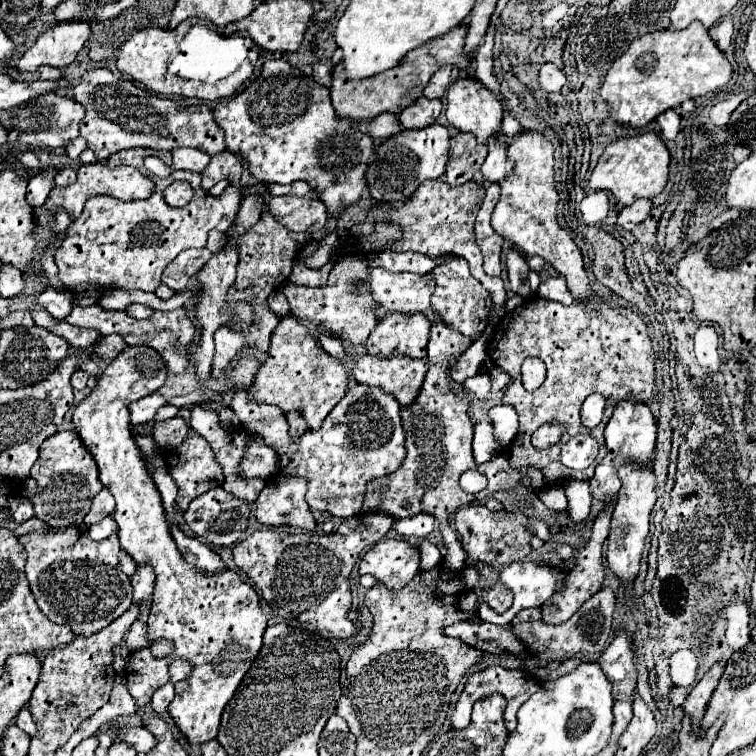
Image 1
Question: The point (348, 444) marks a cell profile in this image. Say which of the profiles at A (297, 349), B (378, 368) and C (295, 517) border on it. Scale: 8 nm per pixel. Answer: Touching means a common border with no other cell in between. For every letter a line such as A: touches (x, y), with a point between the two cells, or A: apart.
A: touches (264, 402)
B: touches (383, 390)
C: touches (306, 486)

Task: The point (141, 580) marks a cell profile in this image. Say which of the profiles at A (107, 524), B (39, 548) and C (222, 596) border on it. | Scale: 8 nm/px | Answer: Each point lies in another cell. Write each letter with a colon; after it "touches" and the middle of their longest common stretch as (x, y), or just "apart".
A: apart
B: touches (131, 589)
C: touches (154, 578)

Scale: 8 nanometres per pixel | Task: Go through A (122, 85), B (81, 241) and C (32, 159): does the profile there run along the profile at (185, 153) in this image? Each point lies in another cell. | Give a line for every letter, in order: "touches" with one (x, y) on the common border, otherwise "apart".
A: touches (192, 146)
B: touches (187, 170)
C: apart

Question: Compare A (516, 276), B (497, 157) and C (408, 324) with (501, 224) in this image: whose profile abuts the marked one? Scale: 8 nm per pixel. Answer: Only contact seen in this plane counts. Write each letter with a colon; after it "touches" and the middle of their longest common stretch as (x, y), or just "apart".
A: touches (520, 253)
B: touches (511, 160)
C: apart

